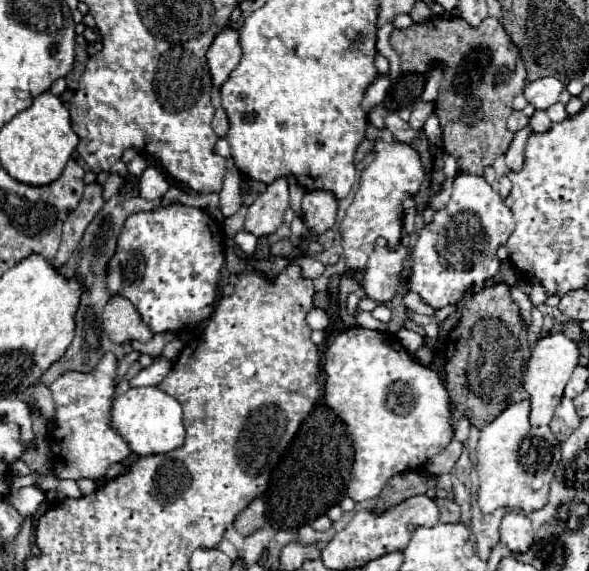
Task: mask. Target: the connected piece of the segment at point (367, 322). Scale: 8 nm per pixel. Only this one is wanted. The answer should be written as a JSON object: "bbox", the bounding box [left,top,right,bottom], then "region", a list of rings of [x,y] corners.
{"bbox":[357,312,387,332],"region":[[[363,312],[361,316],[357,316],[357,324],[359,324],[361,328],[369,328],[369,330],[381,330],[381,332],[387,328],[387,324],[383,324],[383,322],[375,320],[375,318],[371,316],[371,312]]]}

